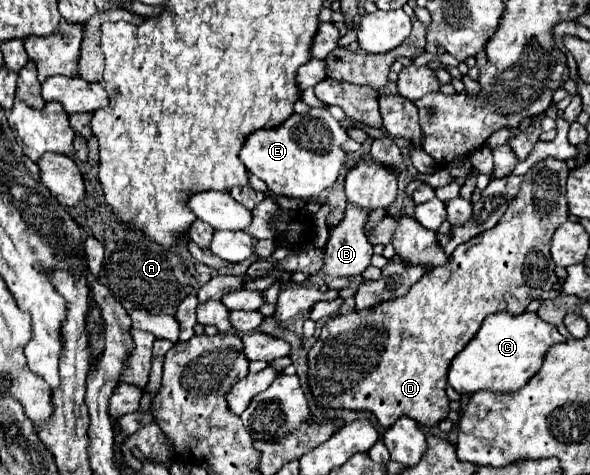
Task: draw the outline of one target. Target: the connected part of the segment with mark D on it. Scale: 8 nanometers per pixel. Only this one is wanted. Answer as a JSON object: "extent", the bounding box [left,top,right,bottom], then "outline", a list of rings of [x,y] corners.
{"extent":[308,158,568,428],"outline":[[[546,158],[538,164],[534,164],[526,174],[524,180],[520,184],[520,192],[518,196],[514,196],[512,202],[508,202],[508,210],[502,214],[500,222],[482,232],[480,236],[472,238],[470,242],[464,242],[462,246],[458,246],[452,252],[452,264],[448,264],[448,268],[434,268],[432,272],[426,272],[412,288],[408,294],[398,296],[396,300],[388,300],[384,304],[376,304],[376,308],[366,308],[364,312],[348,312],[348,314],[338,314],[336,318],[330,318],[324,326],[322,332],[316,340],[316,344],[312,346],[312,350],[308,352],[308,384],[310,390],[314,394],[314,400],[322,406],[330,406],[330,408],[350,408],[350,410],[368,410],[372,412],[378,422],[384,428],[390,428],[400,416],[408,416],[412,420],[416,420],[418,424],[424,426],[436,426],[440,420],[444,420],[450,412],[450,400],[446,396],[446,374],[448,374],[448,366],[452,362],[452,358],[474,338],[474,334],[478,332],[482,320],[488,314],[496,314],[496,312],[510,312],[510,314],[522,314],[526,310],[526,306],[536,300],[544,290],[552,290],[552,286],[558,282],[556,274],[554,274],[554,262],[550,258],[550,238],[556,232],[556,228],[568,220],[568,204],[566,204],[566,178],[568,178],[568,166],[564,160],[556,160],[556,158]]]}

